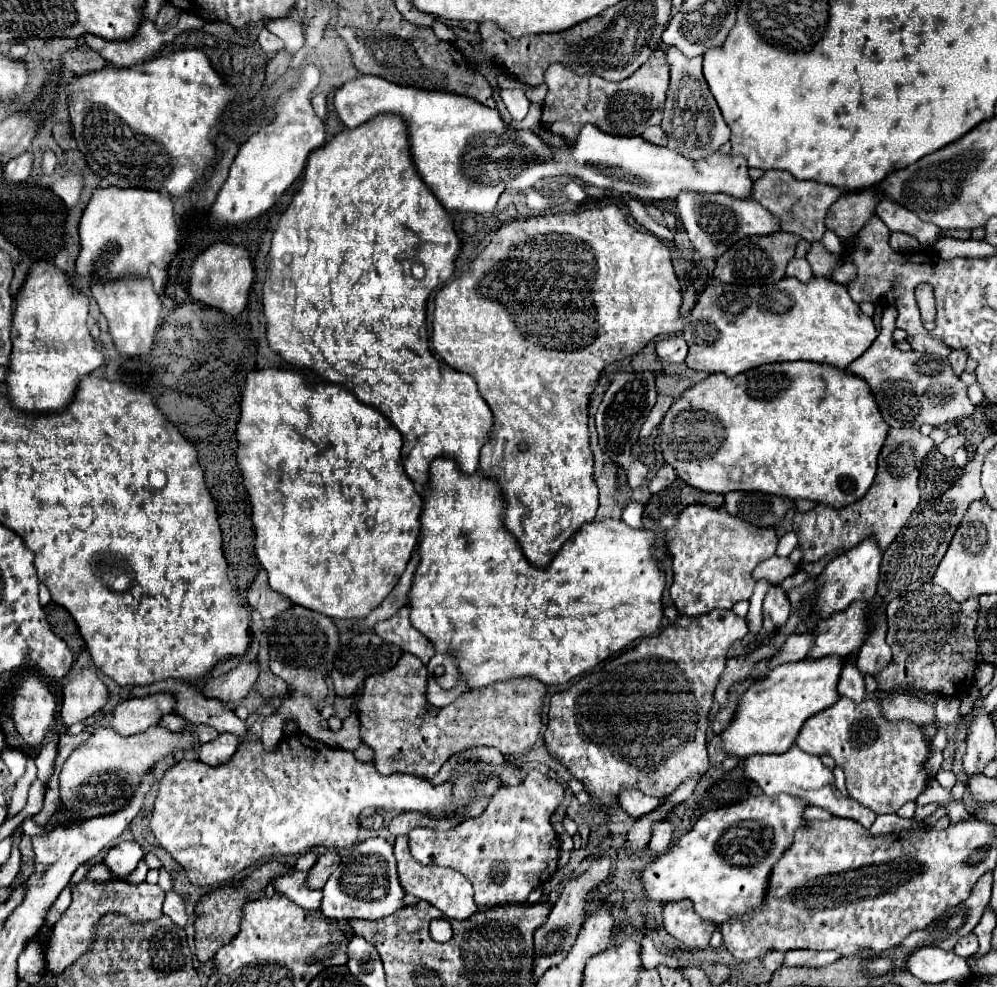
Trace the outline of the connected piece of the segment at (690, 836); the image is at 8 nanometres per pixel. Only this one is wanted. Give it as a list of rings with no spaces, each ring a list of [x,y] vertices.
[[[781,793],[775,797],[769,795],[751,795],[735,805],[721,807],[715,811],[705,811],[695,827],[685,833],[667,853],[659,855],[641,875],[647,897],[651,901],[679,901],[679,899],[691,899],[695,905],[695,911],[713,925],[723,925],[731,919],[739,919],[755,909],[761,909],[765,903],[765,893],[769,889],[769,879],[773,865],[781,859],[781,855],[791,847],[793,835],[797,829],[803,829],[807,825],[803,811],[809,807],[807,801],[801,801],[799,797]]]

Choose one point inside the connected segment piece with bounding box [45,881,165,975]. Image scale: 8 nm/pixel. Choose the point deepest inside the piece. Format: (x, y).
(75, 929)

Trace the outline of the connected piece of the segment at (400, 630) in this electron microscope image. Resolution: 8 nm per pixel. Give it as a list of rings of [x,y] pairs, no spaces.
[[[401,607],[395,617],[377,623],[375,633],[379,633],[379,637],[383,637],[385,641],[391,641],[393,645],[399,645],[403,651],[413,653],[423,663],[429,663],[429,659],[433,657],[433,645],[411,625],[409,613],[409,607]]]

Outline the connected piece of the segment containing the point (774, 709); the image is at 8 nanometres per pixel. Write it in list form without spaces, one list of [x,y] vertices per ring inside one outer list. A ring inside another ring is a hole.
[[[827,655],[823,659],[803,659],[771,669],[765,679],[755,681],[741,697],[733,723],[721,735],[723,749],[741,759],[755,753],[785,753],[795,743],[803,723],[839,699],[837,683],[843,665],[843,657]]]

